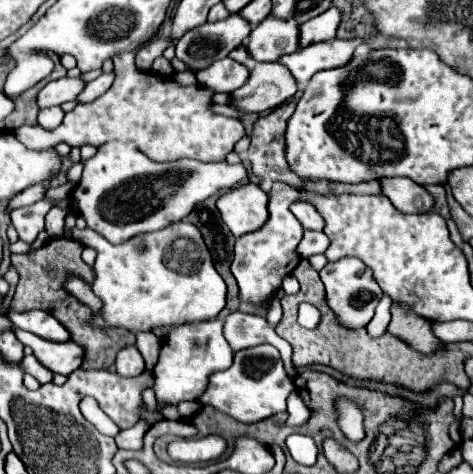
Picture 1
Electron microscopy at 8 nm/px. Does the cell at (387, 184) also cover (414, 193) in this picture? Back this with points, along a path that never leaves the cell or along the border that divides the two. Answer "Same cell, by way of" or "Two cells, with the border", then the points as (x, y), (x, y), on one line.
Same cell, by way of (401, 187)

